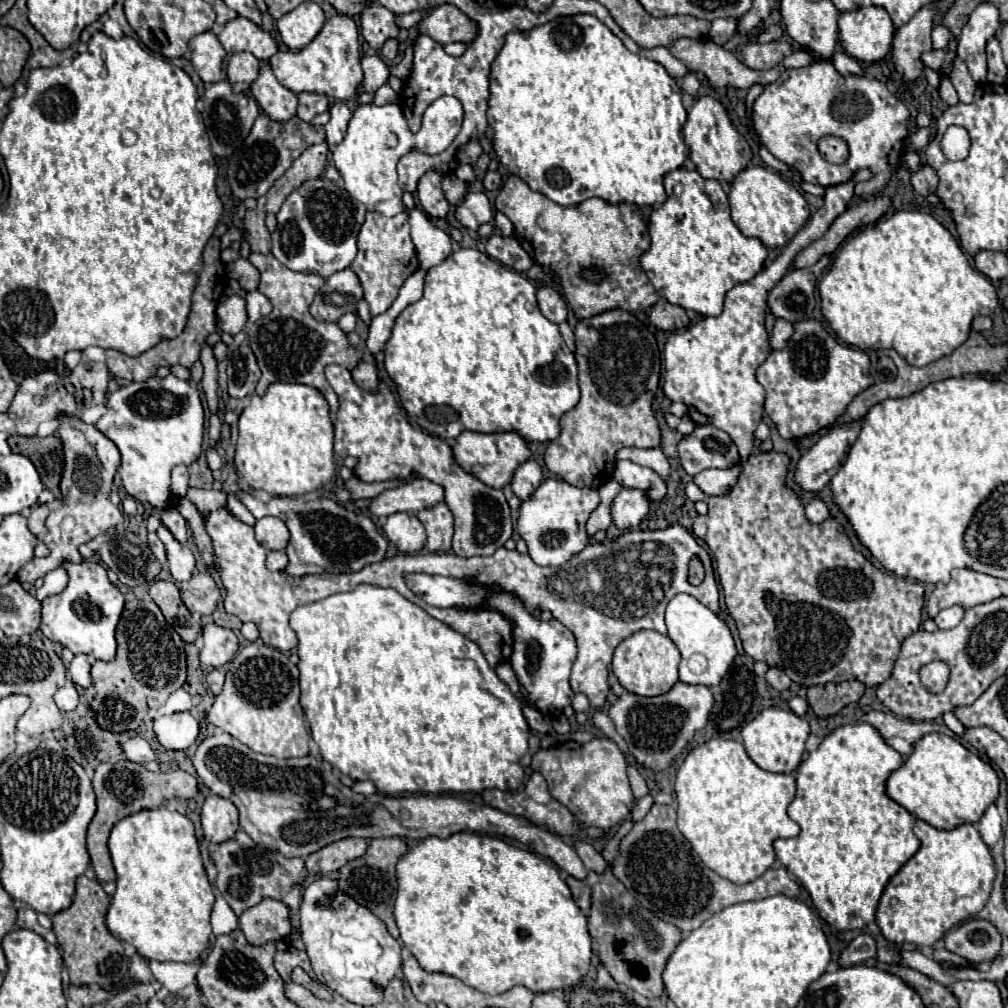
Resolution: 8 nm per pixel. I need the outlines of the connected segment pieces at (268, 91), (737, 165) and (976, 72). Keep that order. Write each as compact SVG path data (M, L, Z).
M262 65L260 77L252 83L250 91L252 97L256 97L262 111L268 113L268 117L272 117L272 121L284 123L288 121L288 117L296 115L296 107L298 107L296 93L292 93L290 89L278 83L270 65Z
M700 97L694 103L694 107L688 111L688 119L682 127L682 135L686 145L690 147L690 159L696 163L696 171L706 179L718 179L730 185L734 177L742 169L746 169L752 159L752 149L748 141L734 129L726 109L712 97Z
M980 3L968 17L966 25L962 27L962 33L960 33L960 39L958 39L958 57L966 61L970 73L972 73L972 79L976 83L984 83L986 81L986 53L984 53L984 47L988 43L988 39L996 33L996 29L1000 27L1000 11L996 5L992 3Z

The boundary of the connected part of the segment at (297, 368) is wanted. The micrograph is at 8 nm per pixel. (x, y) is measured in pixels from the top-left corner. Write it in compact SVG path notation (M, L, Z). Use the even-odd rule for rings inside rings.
M252 253L250 263L260 271L258 291L264 293L274 307L268 317L262 317L250 329L250 347L254 349L260 371L262 371L256 393L264 395L268 385L276 381L312 385L326 397L326 401L330 403L330 413L332 417L336 417L338 397L332 389L324 389L326 387L324 367L330 363L338 363L338 365L352 369L362 359L362 351L350 345L348 335L338 327L338 323L316 321L310 315L310 303L314 295L318 293L320 285L324 285L324 277L296 273L288 269L286 265L282 265L280 261L276 261L272 253L266 253L266 255Z

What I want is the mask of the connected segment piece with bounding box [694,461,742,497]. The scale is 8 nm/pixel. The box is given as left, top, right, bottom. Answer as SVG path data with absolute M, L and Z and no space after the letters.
M740 461L732 469L704 469L694 477L694 483L708 495L724 495L732 485L736 485L736 477L740 475L742 464Z

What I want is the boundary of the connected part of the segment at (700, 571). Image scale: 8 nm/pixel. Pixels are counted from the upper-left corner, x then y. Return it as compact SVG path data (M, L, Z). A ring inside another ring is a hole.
M694 557L692 561L690 561L690 583L694 583L694 585L698 585L700 581L704 579L704 567L702 567L702 563L700 563L700 559L698 557Z

